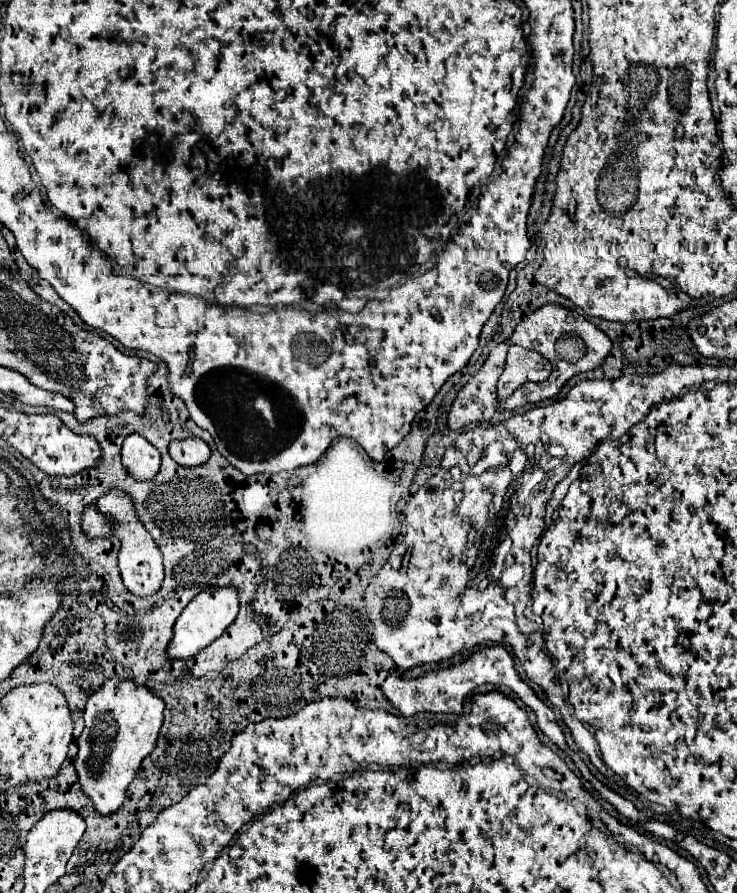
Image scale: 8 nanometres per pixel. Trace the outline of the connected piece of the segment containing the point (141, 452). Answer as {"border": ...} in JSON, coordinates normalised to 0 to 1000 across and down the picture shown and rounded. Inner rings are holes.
{"border":[[[176,486],[166,497],[166,522],[174,533],[198,540],[214,531],[217,524],[217,506],[193,488]]]}

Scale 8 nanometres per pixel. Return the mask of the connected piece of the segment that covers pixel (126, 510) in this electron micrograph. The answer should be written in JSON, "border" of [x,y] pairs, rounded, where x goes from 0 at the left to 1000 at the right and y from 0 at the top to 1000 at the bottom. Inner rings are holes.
{"border":[[[152,549],[147,551],[141,558],[133,560],[130,564],[138,573],[147,573],[157,580],[157,596],[155,600],[163,602],[166,607],[166,616],[163,616],[163,641],[166,641],[166,649],[171,654],[171,658],[185,665],[185,667],[201,667],[217,661],[220,647],[223,647],[223,634],[220,634],[220,620],[214,616],[214,611],[209,609],[206,600],[198,596],[198,591],[193,589],[193,585],[187,582],[187,578],[182,576],[182,567],[176,562],[176,555],[163,551],[163,549]]]}

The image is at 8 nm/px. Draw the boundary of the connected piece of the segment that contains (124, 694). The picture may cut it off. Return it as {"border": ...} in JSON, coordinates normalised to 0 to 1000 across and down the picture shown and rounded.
{"border":[[[160,759],[141,764],[141,768],[119,782],[117,795],[114,795],[117,813],[106,826],[106,847],[103,847],[100,858],[106,867],[106,878],[111,887],[125,896],[125,903],[133,912],[152,912],[168,900],[171,882],[182,873],[185,862],[190,860],[190,853],[212,835],[217,813],[220,813],[220,797],[223,797],[220,782],[214,782],[195,768],[185,768],[182,764],[160,761]]]}

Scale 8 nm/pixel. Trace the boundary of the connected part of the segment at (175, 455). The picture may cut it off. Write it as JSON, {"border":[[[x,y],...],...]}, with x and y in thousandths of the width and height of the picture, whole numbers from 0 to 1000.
{"border":[[[252,490],[252,493],[233,493],[228,499],[228,508],[236,517],[247,522],[271,522],[282,517],[288,506],[277,493]]]}

